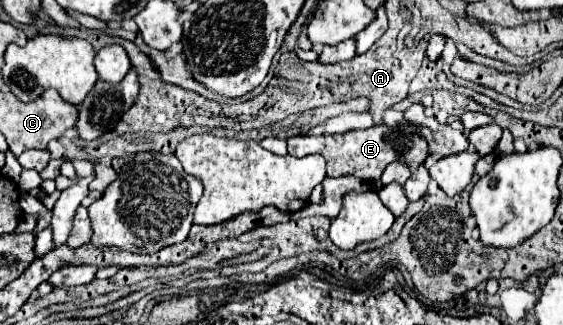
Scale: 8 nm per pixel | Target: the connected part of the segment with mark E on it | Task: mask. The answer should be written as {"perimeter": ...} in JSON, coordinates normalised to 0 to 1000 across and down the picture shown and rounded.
{"perimeter":[[[712,378],[705,391],[687,385],[663,385],[655,397],[634,397],[616,403],[606,415],[528,415],[520,428],[510,428],[513,477],[520,483],[542,483],[552,471],[570,471],[581,495],[581,545],[606,545],[606,538],[634,538],[645,557],[673,551],[680,520],[698,495],[719,495],[730,508],[730,526],[737,526],[741,508],[748,508],[758,489],[755,465],[755,428],[741,415],[726,385]]]}

